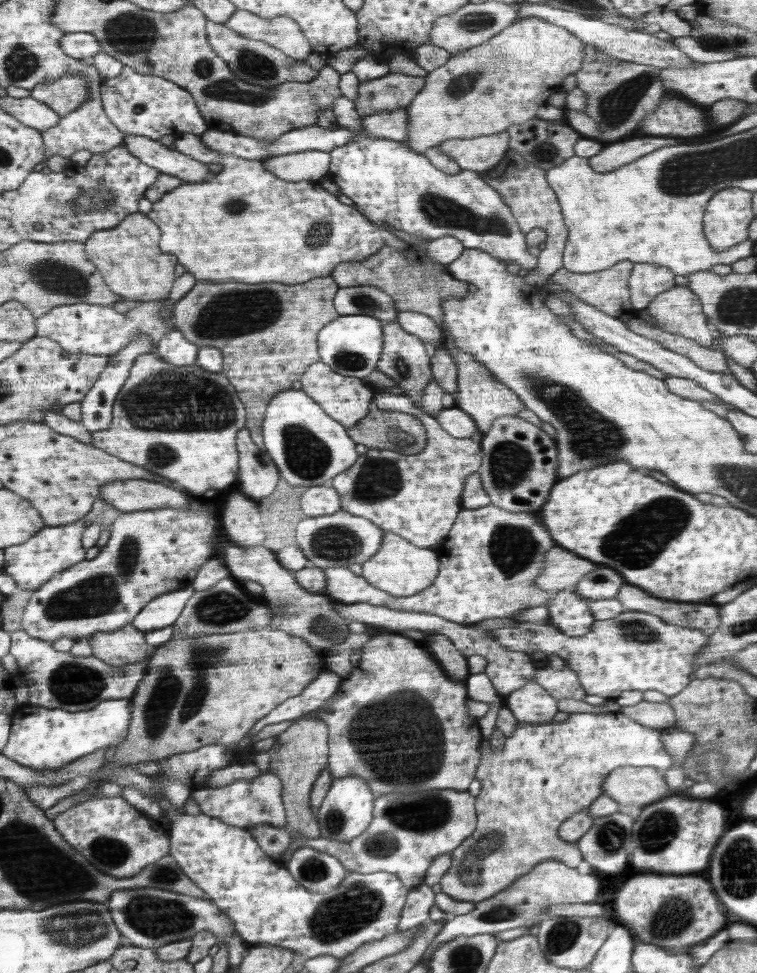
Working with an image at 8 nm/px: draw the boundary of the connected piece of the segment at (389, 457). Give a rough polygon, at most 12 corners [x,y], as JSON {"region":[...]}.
{"region":[[406,395],[426,448],[369,449],[329,485],[342,511],[418,548],[463,509],[481,444],[452,436]]}

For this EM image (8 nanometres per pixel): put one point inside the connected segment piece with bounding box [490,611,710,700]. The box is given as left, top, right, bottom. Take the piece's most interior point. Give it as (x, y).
(636, 650)

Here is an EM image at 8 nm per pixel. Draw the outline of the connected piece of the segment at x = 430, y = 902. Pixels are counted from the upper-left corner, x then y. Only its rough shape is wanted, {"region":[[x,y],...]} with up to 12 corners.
{"region":[[424,882],[408,892],[396,930],[429,921],[434,892]]}

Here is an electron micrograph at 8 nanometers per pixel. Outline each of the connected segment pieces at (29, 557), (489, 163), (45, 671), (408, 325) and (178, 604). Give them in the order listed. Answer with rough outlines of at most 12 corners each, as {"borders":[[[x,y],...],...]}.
{"borders":[[[104,500],[82,520],[48,526],[3,549],[2,570],[35,590],[85,560],[82,533],[109,513]],[[506,131],[452,138],[438,150],[461,169],[494,168],[508,149]],[[22,629],[9,653],[30,705],[78,713],[131,699],[146,659],[117,667]],[[399,311],[394,321],[424,345],[446,345],[445,332],[422,312]],[[194,592],[158,595],[134,617],[143,633],[172,626]]]}

